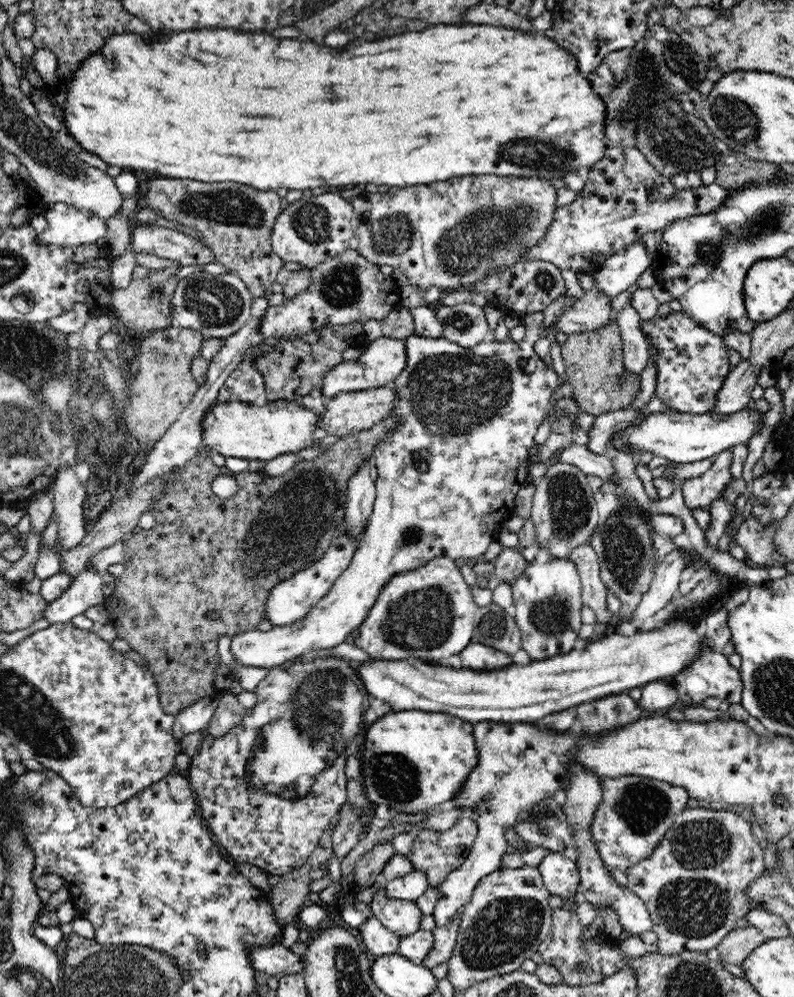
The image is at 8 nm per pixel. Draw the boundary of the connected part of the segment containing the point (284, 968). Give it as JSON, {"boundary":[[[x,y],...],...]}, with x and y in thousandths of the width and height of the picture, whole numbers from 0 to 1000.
{"boundary":[[[355,946],[330,949],[316,953],[317,968],[326,976],[334,977],[338,983],[360,977],[379,977],[383,973],[383,962],[369,956]]]}

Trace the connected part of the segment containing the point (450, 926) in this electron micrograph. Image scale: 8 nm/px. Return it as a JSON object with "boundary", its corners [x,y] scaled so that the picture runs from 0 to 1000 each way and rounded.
{"boundary":[[[579,917],[568,921],[559,929],[552,930],[544,934],[547,938],[547,949],[544,953],[537,957],[537,963],[530,967],[538,972],[544,972],[550,967],[559,965],[569,959],[572,949],[574,949],[574,941],[579,933]]]}

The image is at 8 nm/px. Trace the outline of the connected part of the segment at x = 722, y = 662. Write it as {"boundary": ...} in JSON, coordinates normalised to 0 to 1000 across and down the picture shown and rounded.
{"boundary":[[[897,654],[897,658],[877,659],[869,667],[845,684],[858,705],[884,705],[889,700],[902,698],[909,703],[932,706],[936,678],[917,659]]]}

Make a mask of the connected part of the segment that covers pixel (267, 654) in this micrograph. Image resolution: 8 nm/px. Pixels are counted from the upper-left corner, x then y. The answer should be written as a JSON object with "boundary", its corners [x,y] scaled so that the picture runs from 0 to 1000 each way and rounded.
{"boundary":[[[665,315],[660,321],[661,337],[657,342],[650,344],[645,341],[626,342],[613,340],[597,349],[584,349],[578,345],[567,343],[558,337],[554,339],[534,339],[525,335],[519,335],[509,340],[509,345],[513,345],[513,365],[501,379],[491,386],[499,389],[499,396],[501,396],[503,403],[499,404],[497,411],[491,414],[494,417],[503,418],[503,425],[487,437],[479,441],[479,445],[471,449],[470,458],[472,459],[472,467],[475,468],[476,477],[472,482],[474,488],[474,502],[471,502],[471,514],[461,526],[461,531],[452,542],[448,554],[443,558],[441,568],[428,576],[427,581],[418,590],[413,592],[413,596],[398,606],[395,610],[390,611],[387,618],[375,622],[373,626],[363,628],[345,628],[338,634],[314,633],[312,635],[304,635],[292,640],[291,653],[297,659],[301,666],[309,669],[338,670],[353,669],[363,662],[373,661],[375,658],[385,657],[389,653],[403,653],[404,651],[417,651],[433,645],[436,640],[447,632],[452,632],[455,627],[462,622],[467,611],[472,608],[484,586],[489,586],[499,576],[511,574],[511,572],[524,572],[524,570],[534,569],[544,560],[552,558],[564,558],[569,562],[588,561],[602,559],[610,556],[612,551],[622,542],[626,542],[626,536],[631,533],[634,525],[637,521],[642,520],[642,515],[647,511],[647,502],[652,491],[657,489],[661,484],[661,479],[665,477],[666,468],[671,464],[668,462],[668,449],[673,446],[673,437],[678,427],[683,425],[689,410],[693,408],[693,399],[695,395],[702,392],[704,379],[698,370],[691,369],[680,356],[675,354],[673,345],[678,343],[681,338],[680,325],[685,321],[681,315]]]}

